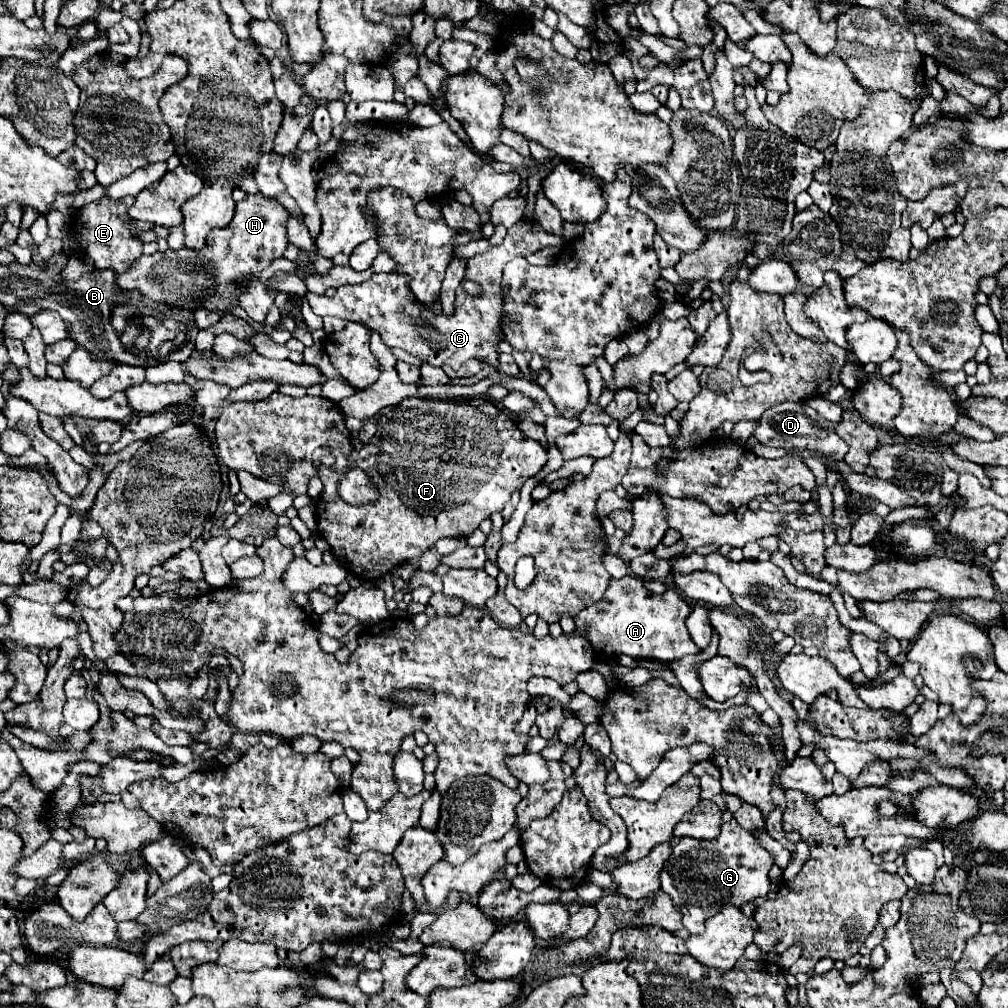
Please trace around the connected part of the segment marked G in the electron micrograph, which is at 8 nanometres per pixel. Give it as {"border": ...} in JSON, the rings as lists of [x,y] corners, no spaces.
{"border":[[[736,820],[722,824],[722,832],[714,840],[696,840],[680,838],[672,848],[672,856],[660,872],[662,890],[666,894],[714,894],[716,904],[711,907],[681,905],[678,907],[683,915],[682,923],[691,934],[705,931],[705,921],[718,913],[718,910],[734,898],[734,906],[744,906],[746,902],[766,896],[770,892],[768,870],[774,864],[774,858],[756,842],[756,838],[738,826]]]}

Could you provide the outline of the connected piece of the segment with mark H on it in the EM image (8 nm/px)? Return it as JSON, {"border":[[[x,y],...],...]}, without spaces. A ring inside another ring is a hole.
{"border":[[[252,194],[236,204],[234,220],[224,230],[212,230],[206,236],[206,244],[200,250],[180,250],[168,248],[166,252],[156,252],[152,256],[142,256],[124,274],[116,276],[116,284],[124,292],[140,290],[144,298],[156,304],[166,304],[170,308],[192,310],[206,306],[216,312],[230,312],[238,306],[240,288],[246,286],[250,278],[258,278],[276,258],[282,258],[288,248],[286,222],[290,214],[286,208],[270,196]]]}

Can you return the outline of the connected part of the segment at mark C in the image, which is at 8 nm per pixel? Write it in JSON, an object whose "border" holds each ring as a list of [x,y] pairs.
{"border":[[[524,218],[516,222],[512,228],[508,228],[506,238],[486,250],[484,254],[476,254],[468,258],[466,264],[466,280],[472,280],[480,286],[480,294],[472,296],[464,288],[456,290],[456,312],[452,318],[434,316],[430,310],[420,310],[412,298],[408,298],[408,290],[404,290],[404,278],[400,274],[374,274],[370,280],[354,286],[338,286],[336,294],[332,298],[318,296],[312,292],[306,292],[306,300],[310,308],[318,316],[338,316],[352,322],[366,322],[372,330],[376,330],[382,336],[382,342],[386,346],[404,348],[406,352],[418,356],[420,360],[442,366],[450,364],[454,370],[462,366],[462,362],[470,358],[478,358],[484,364],[498,368],[498,344],[504,340],[504,290],[502,290],[502,268],[514,258],[514,256],[530,256],[536,250],[542,250],[546,246],[560,248],[562,240],[550,232],[546,232],[536,220]]]}

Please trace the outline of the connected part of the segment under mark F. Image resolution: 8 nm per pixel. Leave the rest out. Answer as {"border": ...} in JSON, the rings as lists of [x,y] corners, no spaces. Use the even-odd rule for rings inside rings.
{"border":[[[406,398],[400,404],[390,408],[390,418],[378,420],[378,434],[376,440],[380,444],[360,444],[354,440],[356,454],[352,462],[356,466],[368,470],[376,486],[380,486],[380,502],[372,506],[346,506],[346,502],[336,494],[336,480],[340,480],[342,473],[329,466],[322,466],[322,484],[324,490],[318,498],[316,518],[318,518],[318,532],[330,544],[332,552],[338,554],[340,560],[356,574],[368,576],[382,576],[394,570],[396,566],[420,556],[426,548],[436,544],[440,538],[466,538],[470,536],[482,520],[490,518],[494,512],[502,512],[504,506],[510,502],[512,492],[520,490],[522,484],[532,478],[548,460],[546,450],[532,438],[528,438],[520,428],[518,422],[496,404],[488,404],[486,398],[466,398],[466,400],[432,400],[432,398]],[[492,448],[492,466],[478,466],[460,460],[480,460]]]}

